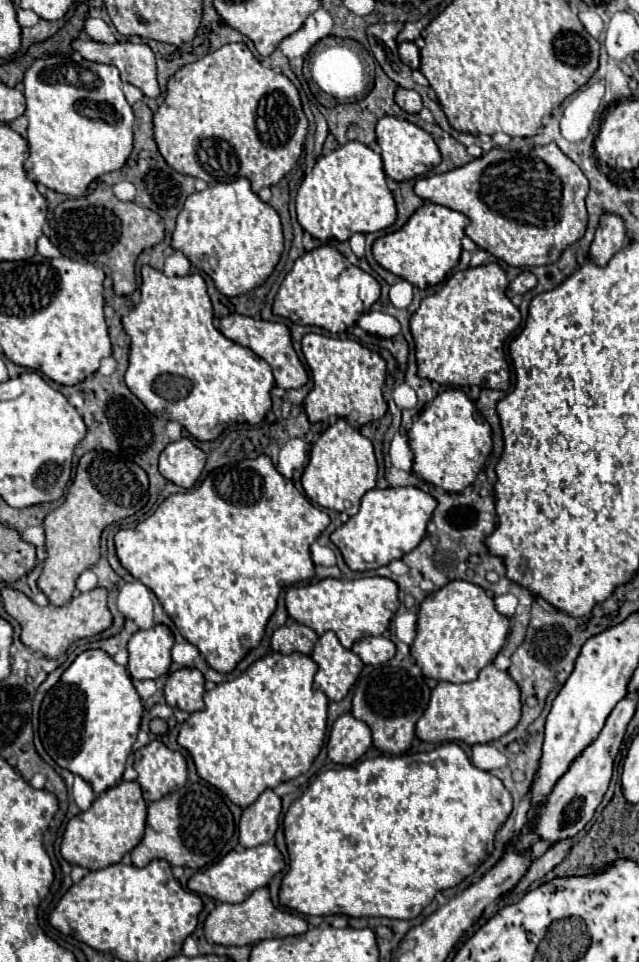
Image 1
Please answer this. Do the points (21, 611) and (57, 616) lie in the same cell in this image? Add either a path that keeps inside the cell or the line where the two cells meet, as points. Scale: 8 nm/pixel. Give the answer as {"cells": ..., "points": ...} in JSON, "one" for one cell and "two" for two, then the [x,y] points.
{"cells":"one","points":[[39,621]]}

